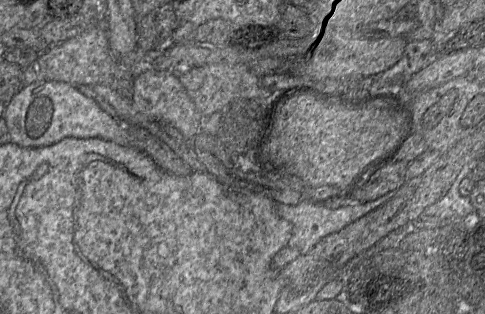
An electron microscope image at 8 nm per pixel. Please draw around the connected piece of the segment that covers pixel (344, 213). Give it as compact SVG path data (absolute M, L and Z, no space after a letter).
M396 191L388 192L373 201L355 202L355 199L353 199L350 201L354 201L354 203L337 209L329 208L326 206L327 204L316 204L313 199L303 199L296 205L276 202L276 211L281 218L292 224L292 235L287 245L298 250L301 255L309 252L325 236L341 230L368 212L378 208L390 200L395 193Z

